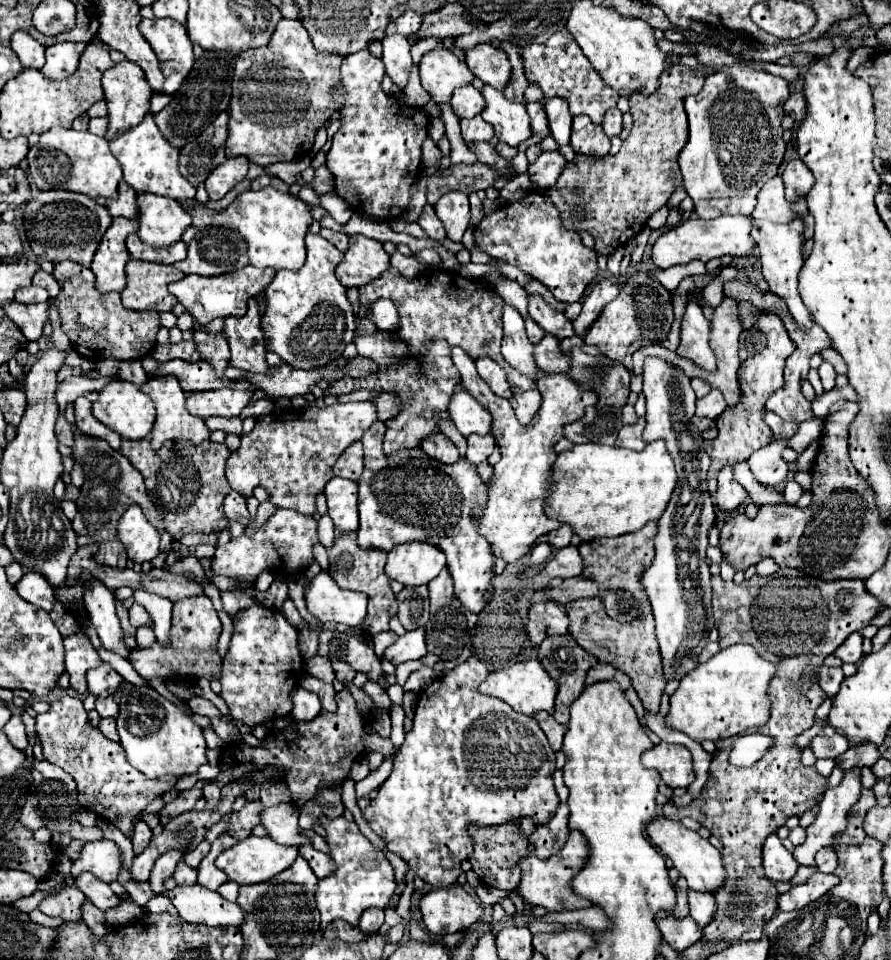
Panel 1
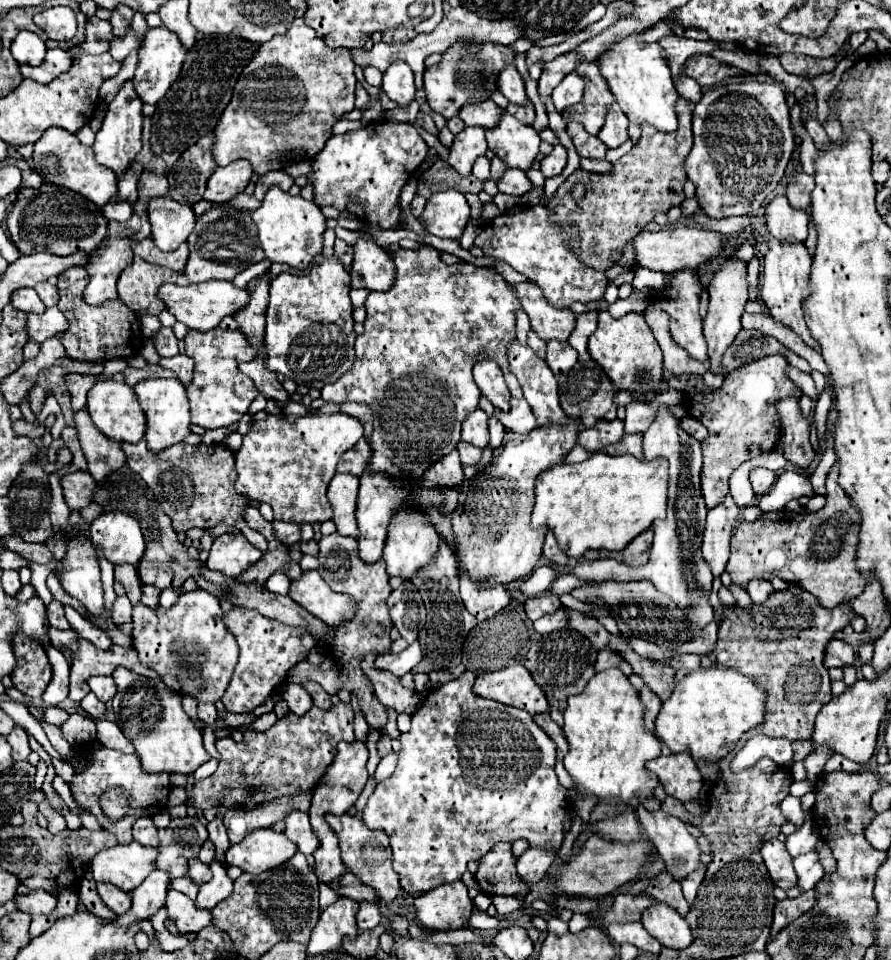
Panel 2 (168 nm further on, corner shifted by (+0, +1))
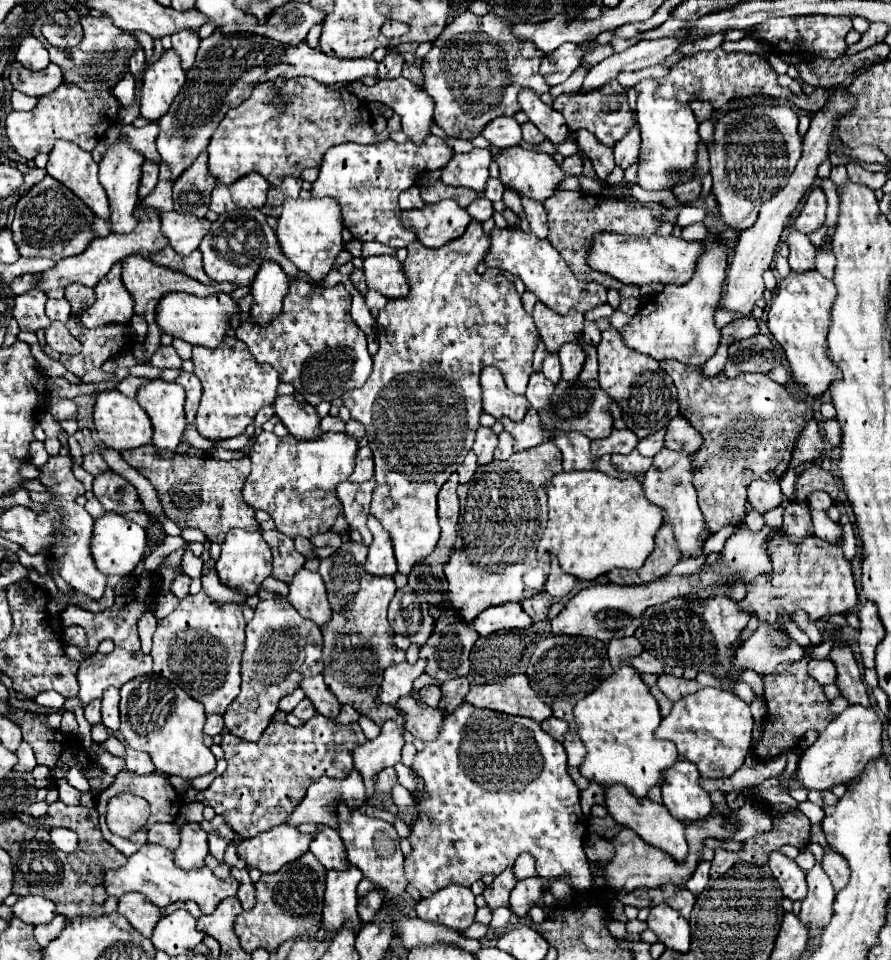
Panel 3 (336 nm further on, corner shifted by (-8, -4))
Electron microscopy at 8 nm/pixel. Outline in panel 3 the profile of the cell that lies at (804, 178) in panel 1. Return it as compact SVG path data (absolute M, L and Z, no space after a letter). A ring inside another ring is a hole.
M816 188L810 192L802 212L794 220L794 228L804 234L812 234L824 224L824 218L826 218L826 196L820 188Z

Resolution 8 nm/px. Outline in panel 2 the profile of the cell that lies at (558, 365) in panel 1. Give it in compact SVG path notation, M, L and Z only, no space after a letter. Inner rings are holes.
M556 339L548 341L546 363L554 375L562 375L562 373L570 371L576 365L576 361L578 361L578 353L568 343L560 343Z

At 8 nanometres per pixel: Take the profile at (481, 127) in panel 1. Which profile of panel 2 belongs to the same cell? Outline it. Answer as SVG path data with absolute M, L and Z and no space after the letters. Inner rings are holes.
M466 127L454 137L454 143L450 147L448 163L462 175L468 175L472 169L472 163L478 155L484 155L488 149L484 129L480 127Z

